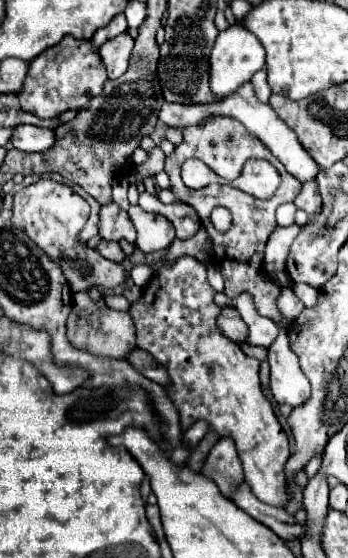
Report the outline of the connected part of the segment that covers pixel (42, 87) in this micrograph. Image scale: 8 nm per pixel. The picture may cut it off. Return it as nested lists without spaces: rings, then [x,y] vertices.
[[[64,36],[60,44],[44,50],[40,56],[36,56],[36,60],[30,62],[26,80],[18,92],[20,106],[22,110],[36,114],[38,118],[56,118],[66,110],[84,106],[88,100],[98,96],[106,80],[106,68],[98,52],[92,50],[90,40]]]

